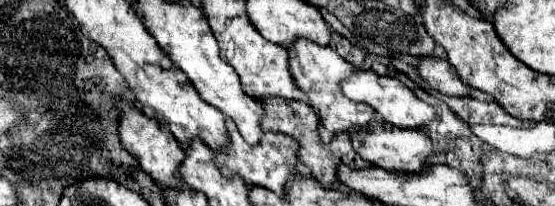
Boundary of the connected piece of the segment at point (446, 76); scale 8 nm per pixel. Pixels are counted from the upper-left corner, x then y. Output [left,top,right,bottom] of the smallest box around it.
[417,57,473,97]

